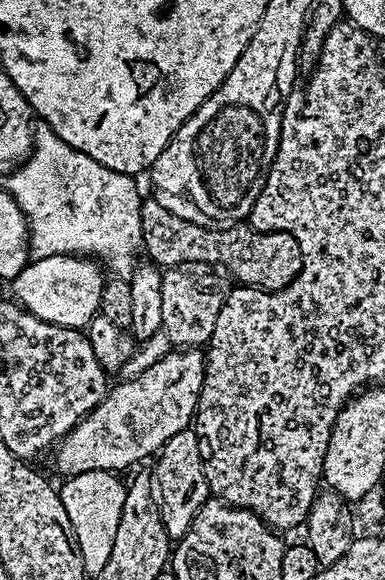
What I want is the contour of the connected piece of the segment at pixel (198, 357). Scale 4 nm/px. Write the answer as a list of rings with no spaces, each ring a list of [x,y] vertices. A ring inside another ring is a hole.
[[[199,347],[169,350],[162,358],[158,358],[158,362],[154,362],[154,366],[142,370],[134,377],[124,378],[117,388],[115,385],[105,395],[102,403],[83,416],[55,445],[56,468],[61,472],[61,477],[77,476],[83,472],[116,474],[121,471],[119,468],[128,468],[147,456],[155,457],[167,440],[193,423],[204,381],[205,363],[205,353]]]

